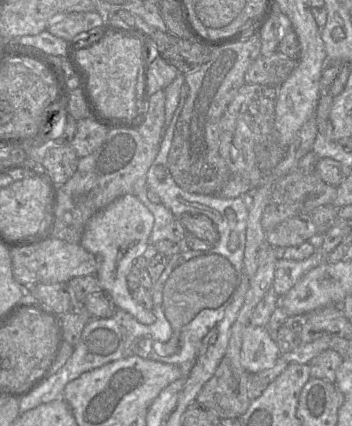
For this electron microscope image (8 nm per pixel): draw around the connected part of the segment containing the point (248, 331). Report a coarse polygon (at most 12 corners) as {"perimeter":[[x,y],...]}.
{"perimeter":[[249,324],[241,363],[259,373],[281,355],[268,327]]}

